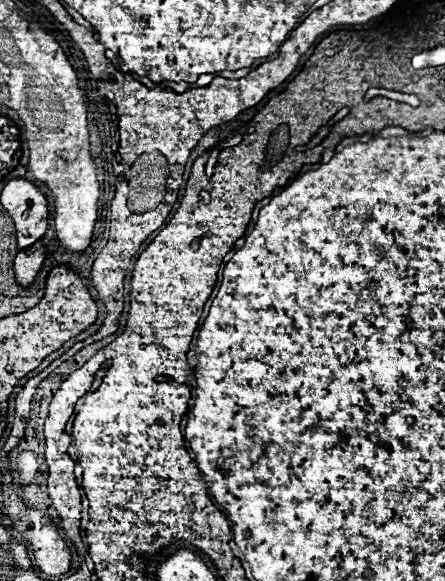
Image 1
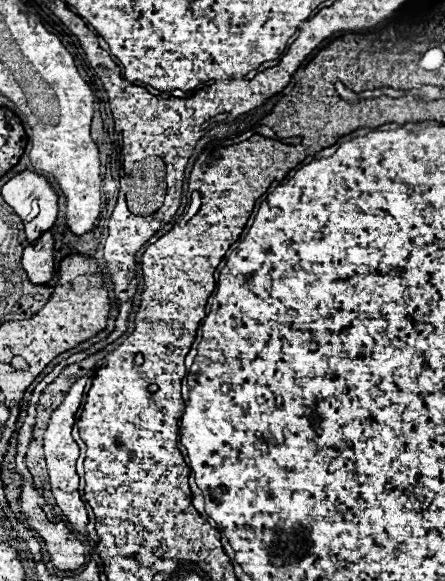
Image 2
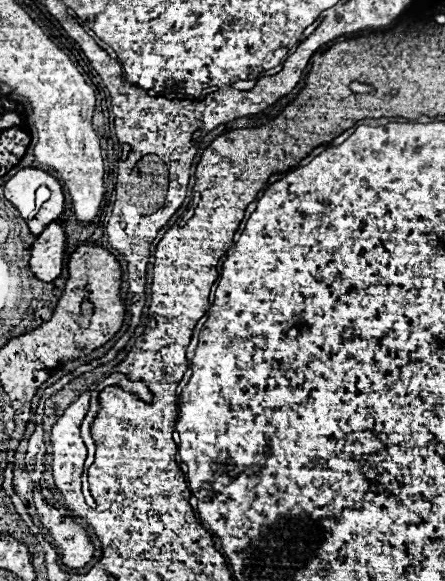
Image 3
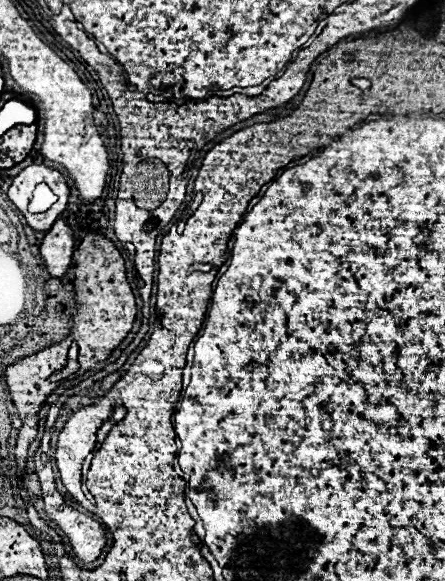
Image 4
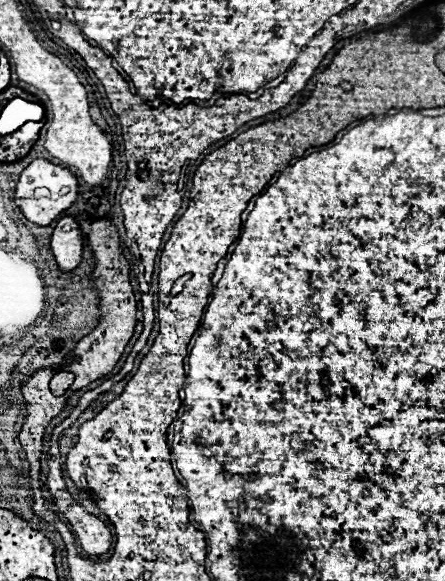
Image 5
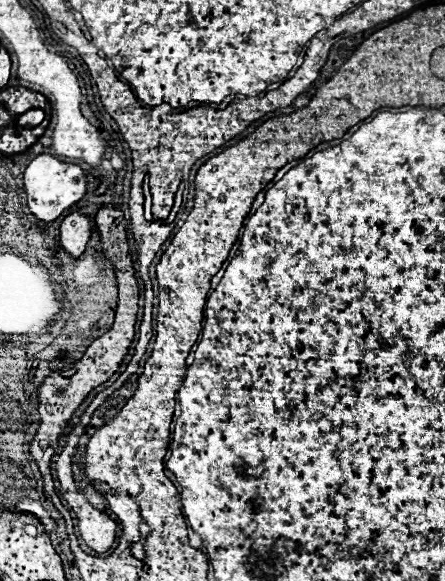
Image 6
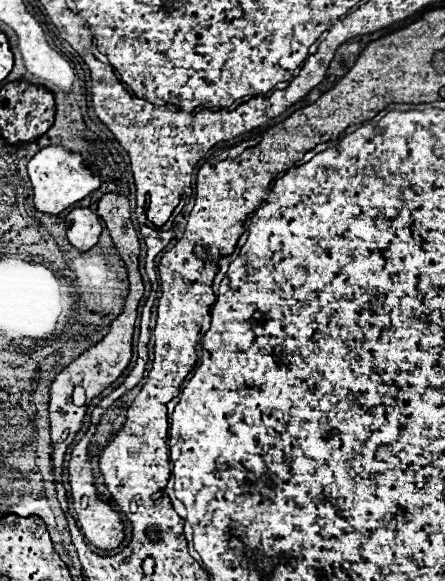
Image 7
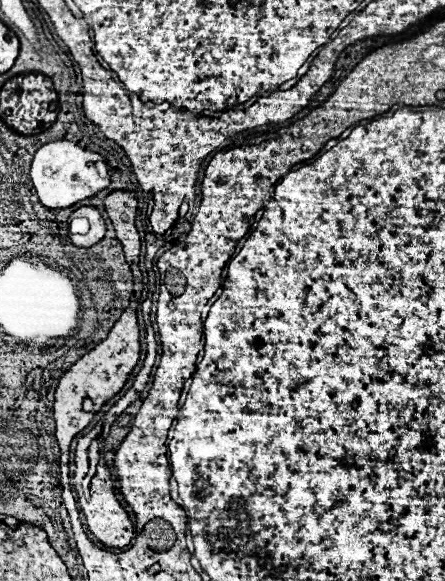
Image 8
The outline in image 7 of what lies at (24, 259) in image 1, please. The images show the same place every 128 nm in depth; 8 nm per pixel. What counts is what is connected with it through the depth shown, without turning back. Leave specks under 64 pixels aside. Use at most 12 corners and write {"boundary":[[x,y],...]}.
{"boundary":[[90,208],[66,216],[66,234],[76,250],[90,250],[102,232]]}

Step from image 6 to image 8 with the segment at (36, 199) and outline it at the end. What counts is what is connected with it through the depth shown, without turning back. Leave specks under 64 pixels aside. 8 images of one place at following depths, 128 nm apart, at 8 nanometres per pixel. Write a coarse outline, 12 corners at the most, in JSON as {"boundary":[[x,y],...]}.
{"boundary":[[74,142],[44,144],[30,178],[46,208],[68,208],[110,184],[104,158]]}

